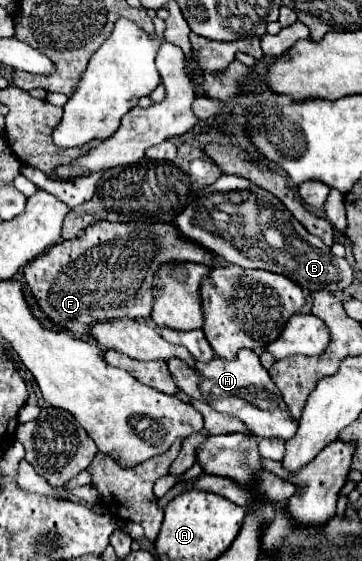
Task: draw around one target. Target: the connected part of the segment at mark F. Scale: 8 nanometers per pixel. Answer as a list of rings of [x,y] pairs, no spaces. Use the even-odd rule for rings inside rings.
[[[96,222],[82,230],[76,240],[64,240],[54,244],[46,254],[34,258],[30,264],[24,266],[24,280],[30,286],[32,294],[36,296],[44,314],[68,328],[78,336],[88,336],[88,326],[106,318],[148,318],[152,312],[154,290],[152,280],[158,268],[166,262],[198,262],[204,266],[218,266],[222,264],[220,256],[214,256],[204,246],[190,242],[176,230],[172,224],[164,222],[126,222],[126,224],[112,224],[112,222]]]

